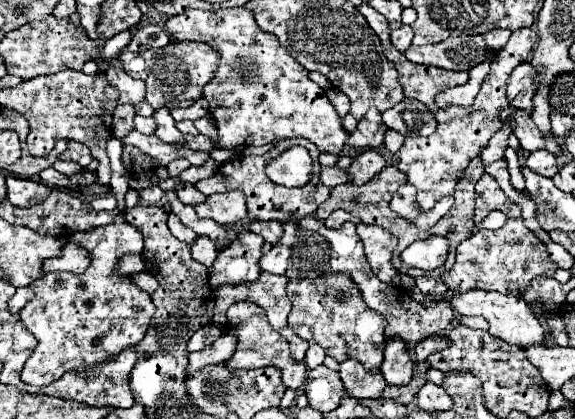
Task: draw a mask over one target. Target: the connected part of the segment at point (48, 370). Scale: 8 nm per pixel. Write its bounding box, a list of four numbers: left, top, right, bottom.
[20,216,154,384]

